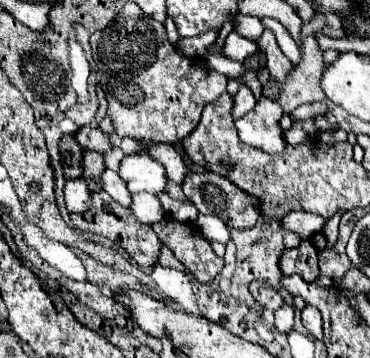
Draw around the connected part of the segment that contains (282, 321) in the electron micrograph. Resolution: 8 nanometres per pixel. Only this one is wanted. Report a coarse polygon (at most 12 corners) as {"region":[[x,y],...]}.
{"region":[[283,304],[275,312],[275,328],[289,332],[295,320],[295,308]]}

